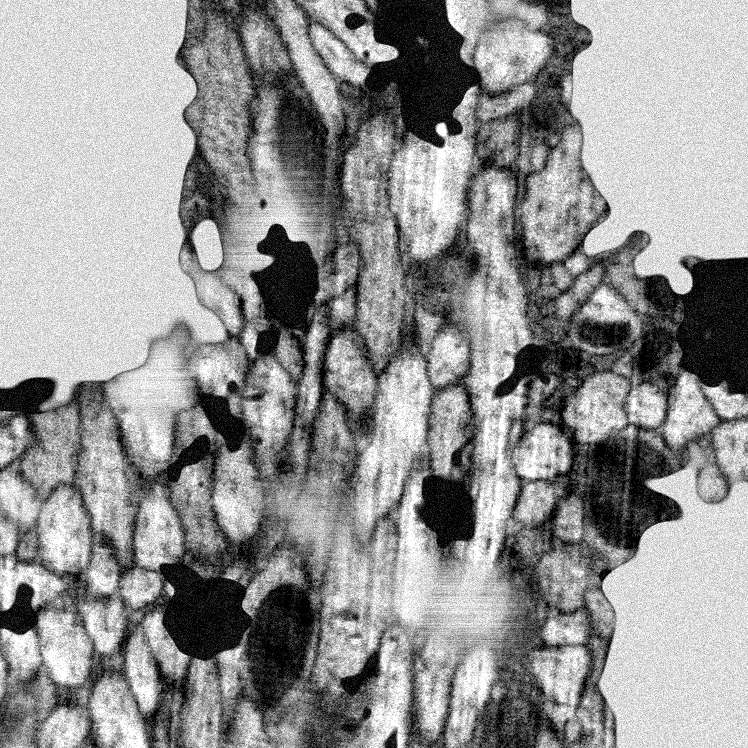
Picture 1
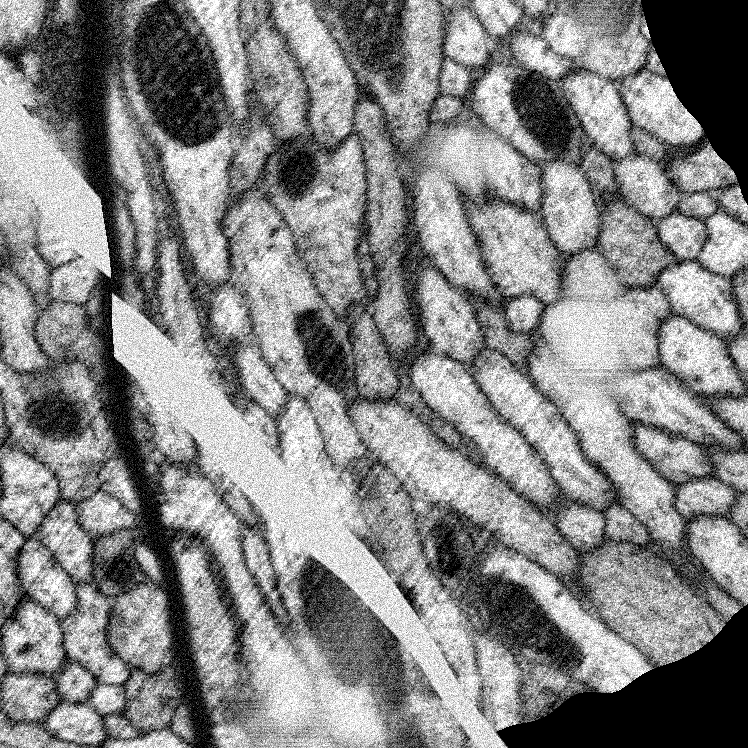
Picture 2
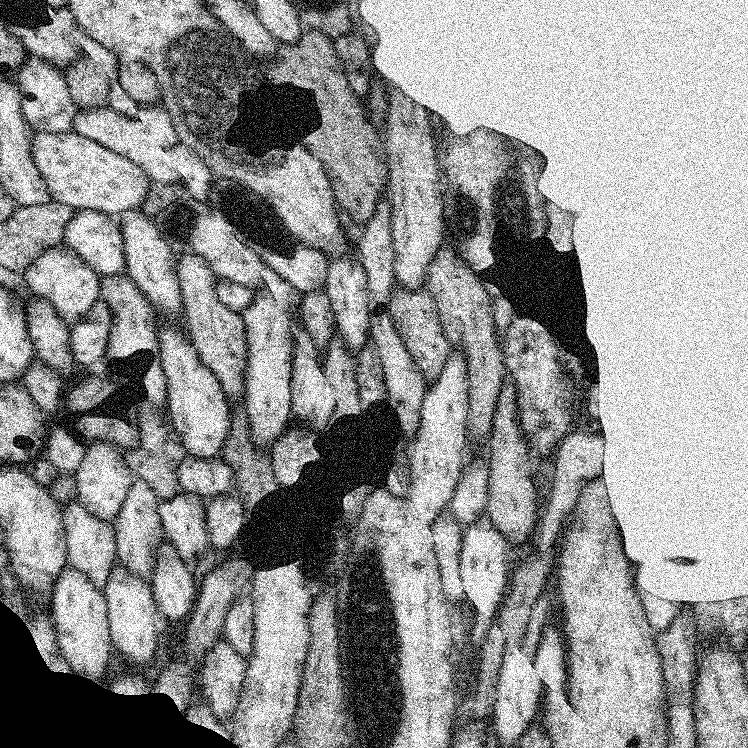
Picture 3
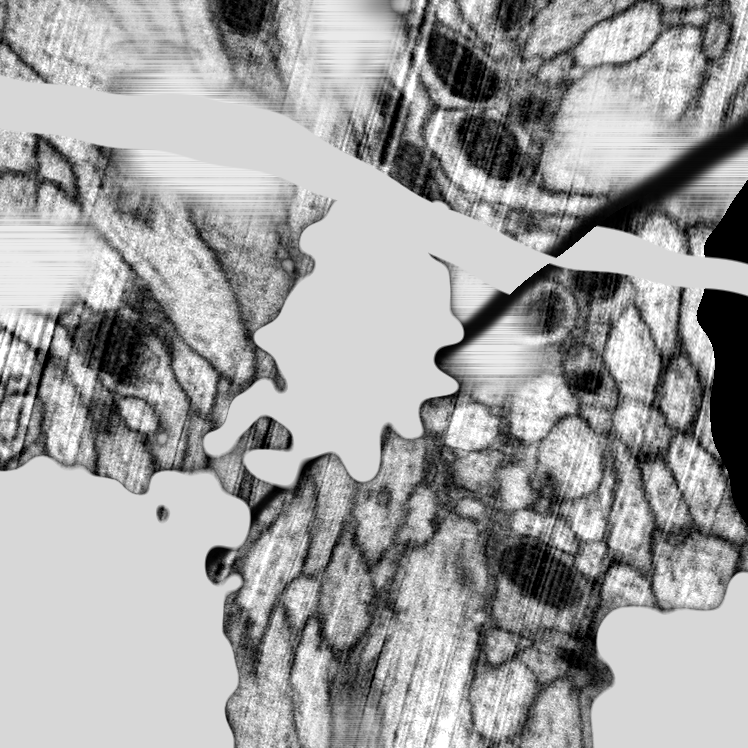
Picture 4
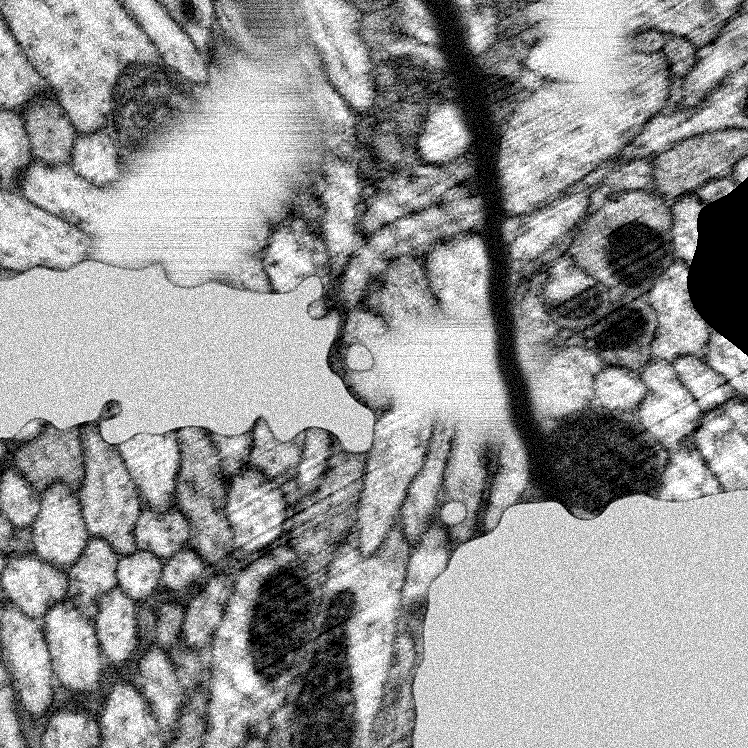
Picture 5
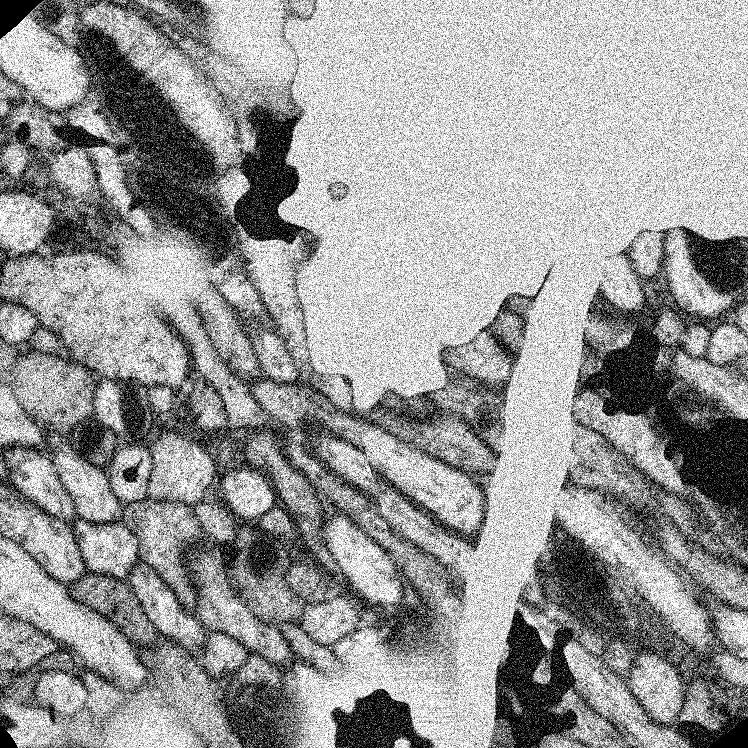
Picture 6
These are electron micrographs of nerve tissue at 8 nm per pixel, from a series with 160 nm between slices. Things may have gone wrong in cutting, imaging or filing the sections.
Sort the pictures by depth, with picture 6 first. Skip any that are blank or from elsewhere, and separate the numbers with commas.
6, 2, 1, 5, 3, 4

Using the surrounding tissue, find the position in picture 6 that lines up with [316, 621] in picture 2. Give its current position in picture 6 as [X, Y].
[171, 222]

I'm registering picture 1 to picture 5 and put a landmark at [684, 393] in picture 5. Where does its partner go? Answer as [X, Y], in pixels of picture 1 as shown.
[713, 431]

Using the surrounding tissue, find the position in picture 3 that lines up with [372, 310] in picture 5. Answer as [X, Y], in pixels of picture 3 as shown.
[411, 256]

